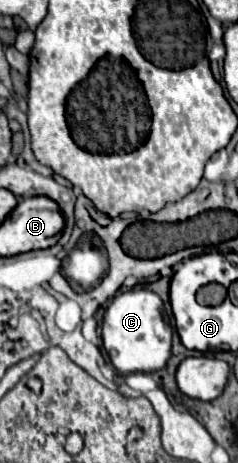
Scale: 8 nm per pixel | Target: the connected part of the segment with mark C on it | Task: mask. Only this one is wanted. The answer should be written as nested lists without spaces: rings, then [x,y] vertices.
[[[133,288],[119,292],[103,316],[103,346],[111,358],[111,364],[121,374],[131,372],[157,372],[165,368],[171,356],[171,326],[163,318],[163,300],[147,290]]]

